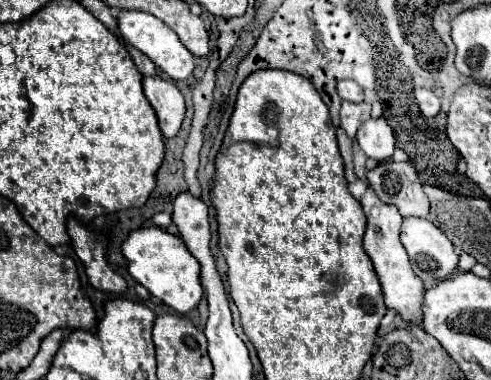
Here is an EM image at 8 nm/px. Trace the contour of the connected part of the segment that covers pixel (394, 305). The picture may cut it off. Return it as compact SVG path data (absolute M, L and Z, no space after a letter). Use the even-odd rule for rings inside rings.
M367 187L365 195L359 199L363 205L363 211L367 215L367 231L363 237L363 249L369 255L369 259L373 261L373 269L379 277L379 283L383 287L383 295L385 295L385 305L389 309L395 309L405 321L409 323L421 323L421 301L423 301L423 281L413 273L405 247L399 241L399 231L401 231L401 223L403 217L399 215L399 209L393 205L383 203L371 187Z

